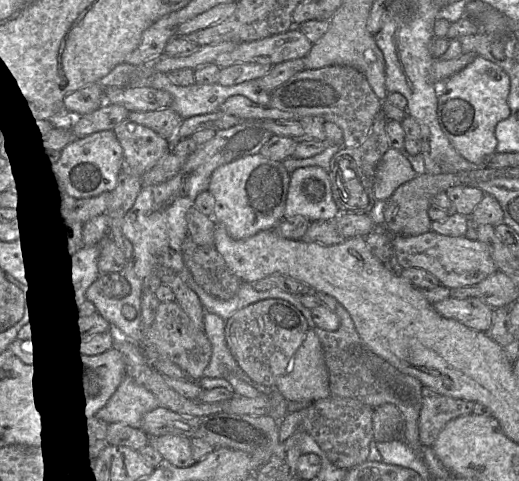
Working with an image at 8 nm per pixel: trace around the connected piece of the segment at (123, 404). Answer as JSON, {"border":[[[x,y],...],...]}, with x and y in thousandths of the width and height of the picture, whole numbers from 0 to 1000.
{"border":[[[243,780],[191,867],[212,881],[270,890],[276,865],[304,846],[299,823]]]}

